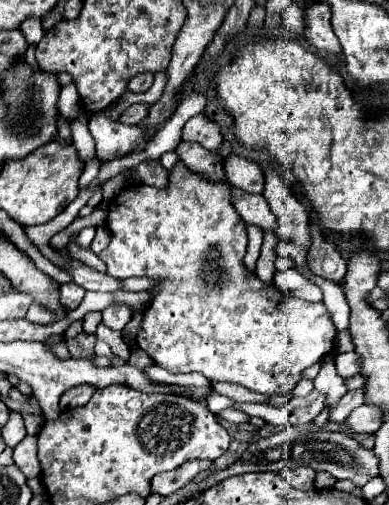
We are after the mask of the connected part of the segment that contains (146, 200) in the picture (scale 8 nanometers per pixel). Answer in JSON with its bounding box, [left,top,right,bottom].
[98,163,338,395]

